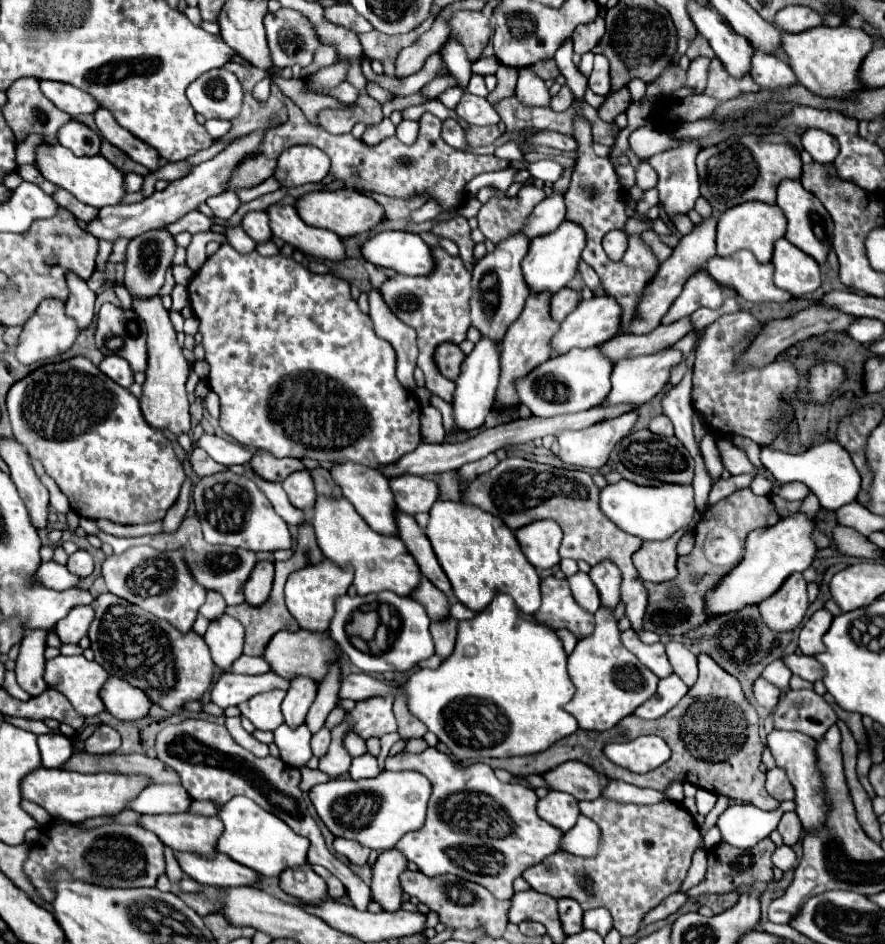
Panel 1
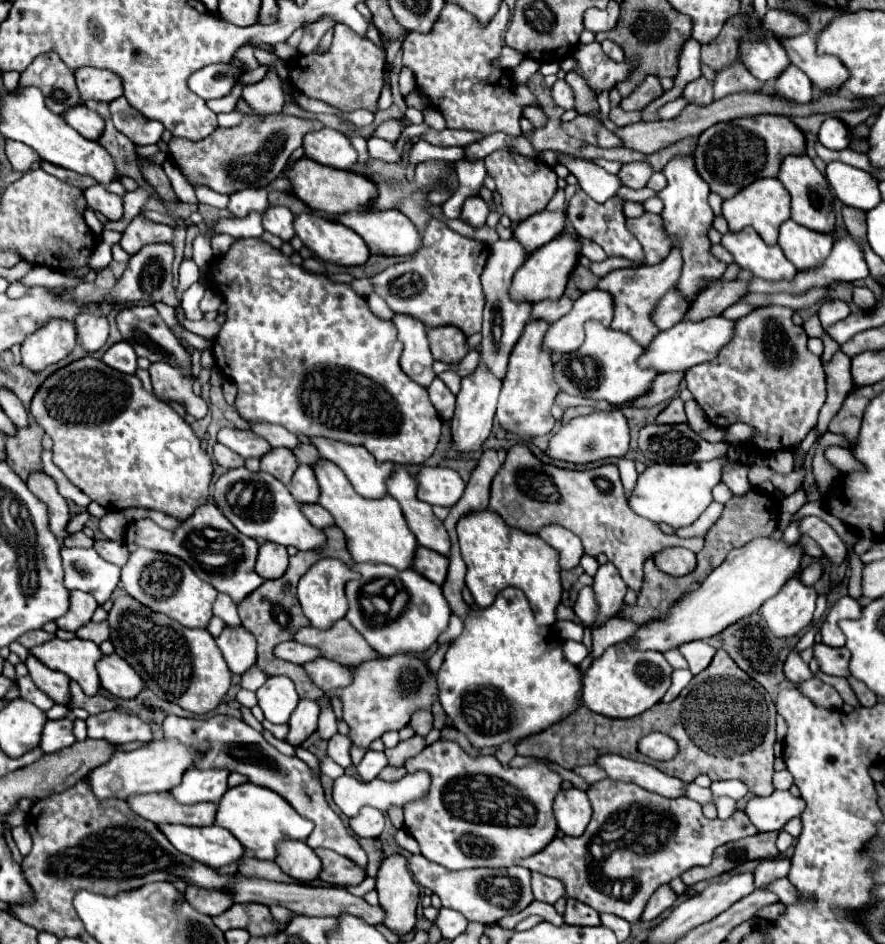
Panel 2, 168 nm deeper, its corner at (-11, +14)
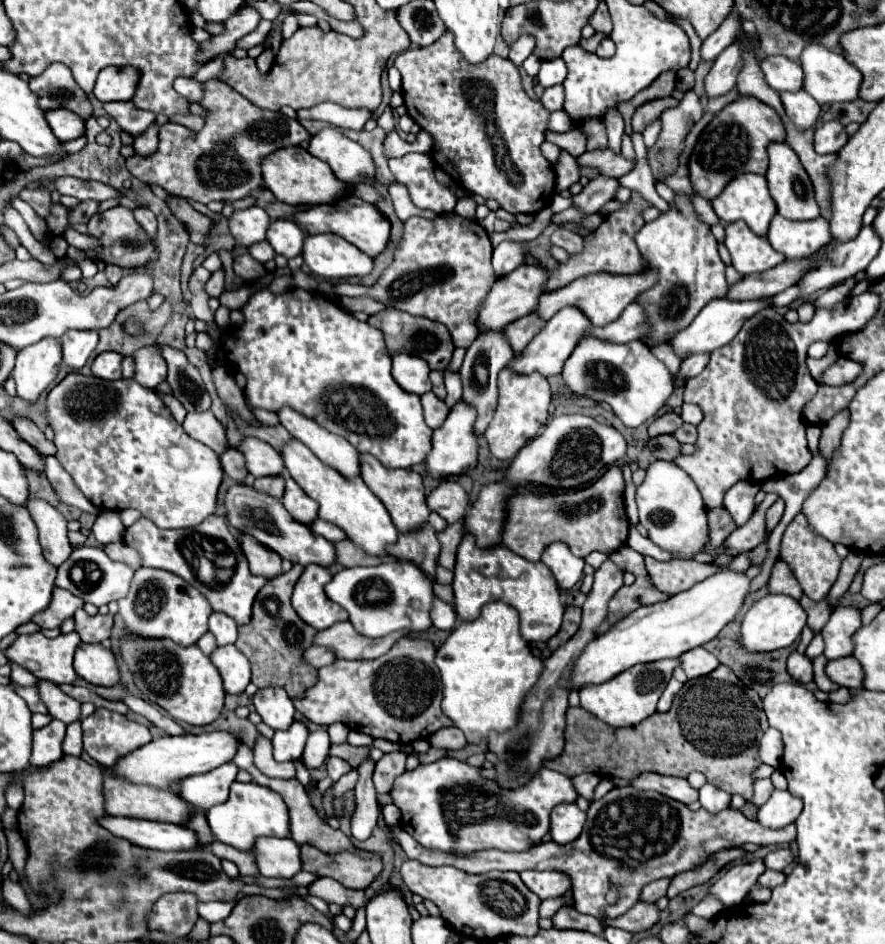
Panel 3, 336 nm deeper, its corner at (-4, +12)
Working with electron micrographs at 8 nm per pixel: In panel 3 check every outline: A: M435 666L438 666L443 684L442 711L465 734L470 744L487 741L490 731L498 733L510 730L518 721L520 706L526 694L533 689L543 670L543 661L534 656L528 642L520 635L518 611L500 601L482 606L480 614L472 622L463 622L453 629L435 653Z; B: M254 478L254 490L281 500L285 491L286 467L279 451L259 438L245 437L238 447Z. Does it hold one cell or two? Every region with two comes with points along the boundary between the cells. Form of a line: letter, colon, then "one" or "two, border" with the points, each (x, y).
A: one
B: two, border (283, 476), (263, 476), (256, 479)

